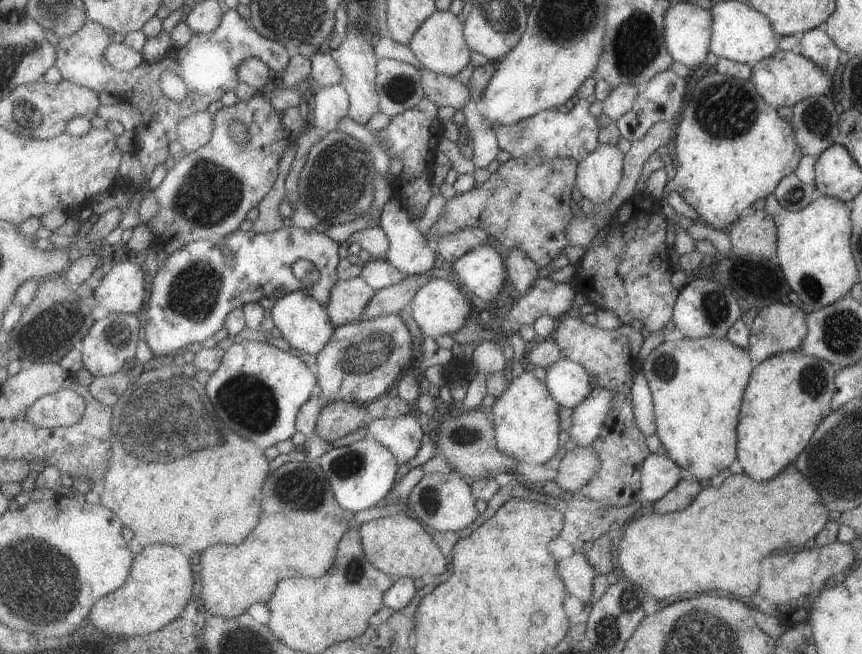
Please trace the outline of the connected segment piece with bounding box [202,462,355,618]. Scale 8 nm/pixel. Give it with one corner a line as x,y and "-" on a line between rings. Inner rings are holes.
318,462
285,463
275,474
269,476
264,486
263,522
257,526
255,534
239,546
213,546
203,554
203,602
218,617
237,618
244,615
253,602
269,602
277,590
277,584
283,578
291,576
325,576
336,563
337,551
341,539
347,534
354,512
345,510
337,500
325,469

